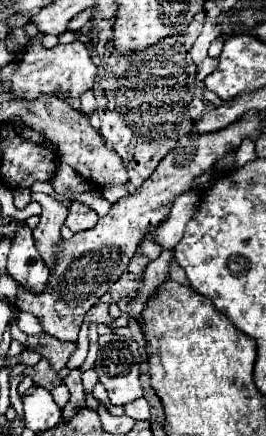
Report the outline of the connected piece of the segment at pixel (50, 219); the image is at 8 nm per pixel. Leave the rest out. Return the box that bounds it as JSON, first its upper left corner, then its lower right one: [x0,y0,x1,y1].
[31,194,67,268]

